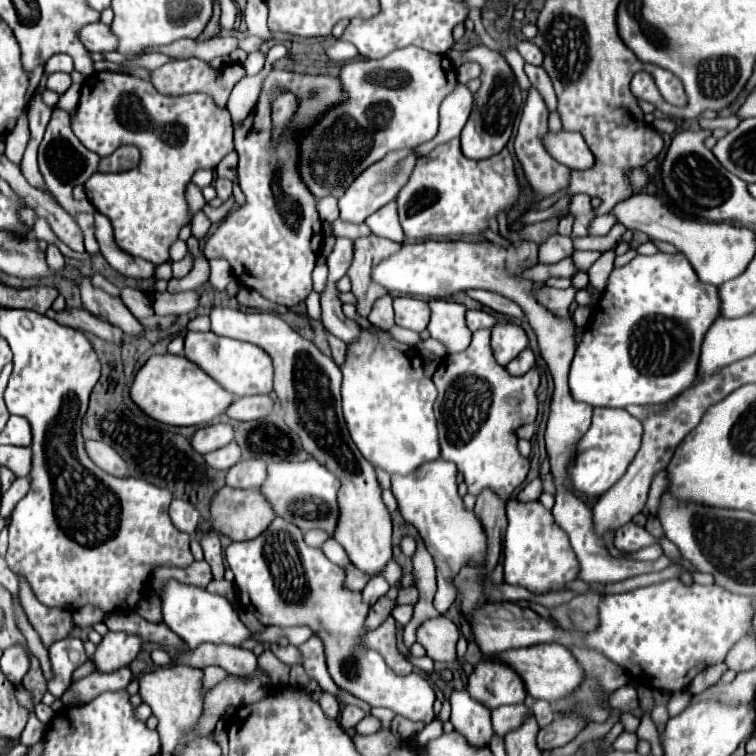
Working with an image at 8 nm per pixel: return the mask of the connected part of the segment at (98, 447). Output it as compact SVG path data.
M86 441L86 453L102 471L106 471L114 477L124 477L126 475L124 459L104 441Z

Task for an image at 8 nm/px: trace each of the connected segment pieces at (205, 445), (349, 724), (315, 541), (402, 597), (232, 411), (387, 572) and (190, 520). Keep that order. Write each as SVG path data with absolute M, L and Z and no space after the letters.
M218 423L218 425L208 425L208 427L200 427L196 429L196 433L192 435L192 449L200 455L206 455L210 451L216 451L218 447L228 445L234 439L234 431L230 425L226 423Z
M346 705L344 709L342 709L342 713L340 713L340 727L344 729L344 731L348 731L348 729L354 729L362 719L364 719L364 711L360 709L360 707L356 707L356 705Z
M310 529L310 531L306 531L306 535L304 535L304 541L310 545L310 547L322 547L324 545L324 541L328 541L330 539L330 535L326 533L326 531L320 531L320 529Z
M406 587L400 591L400 595L397 596L396 605L404 605L404 603L410 603L414 605L418 601L418 591L414 587Z
M254 395L254 397L242 397L236 399L228 409L226 415L232 421L254 421L260 417L266 417L272 411L274 401L268 395Z
M391 560L380 572L380 575L383 576L391 587L395 587L398 590L402 588L400 579L402 577L402 571L399 565Z
M172 499L168 515L170 515L176 529L180 529L188 535L196 535L196 529L198 529L198 523L202 517L190 503L186 503L182 499Z

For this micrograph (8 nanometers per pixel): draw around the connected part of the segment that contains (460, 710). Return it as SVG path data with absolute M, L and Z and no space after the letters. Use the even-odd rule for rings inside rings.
M464 689L452 693L450 705L452 705L450 721L454 729L472 747L486 747L494 735L490 723L490 711L482 703L474 701Z

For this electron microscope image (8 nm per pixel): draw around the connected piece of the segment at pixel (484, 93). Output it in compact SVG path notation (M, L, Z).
M476 45L470 51L466 51L464 55L466 59L474 59L480 63L482 67L482 75L480 75L480 89L474 93L474 107L470 113L468 123L462 129L462 153L470 159L484 159L484 157L492 157L496 153L500 153L510 135L512 135L512 125L514 125L514 117L518 113L518 107L524 103L518 81L510 69L510 65L506 63L506 59L488 49L486 45Z

